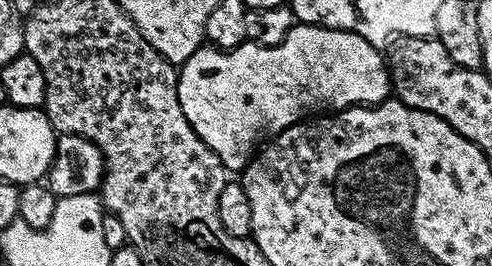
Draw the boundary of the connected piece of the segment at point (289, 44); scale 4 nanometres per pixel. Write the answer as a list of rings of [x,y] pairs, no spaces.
[[[296,25],[290,30],[288,37],[284,37],[284,41],[280,41],[280,45],[272,45],[271,47],[261,47],[247,41],[241,47],[233,47],[231,51],[220,51],[213,45],[203,45],[198,48],[196,53],[192,53],[192,57],[188,57],[186,62],[181,64],[178,71],[178,100],[184,109],[184,117],[188,117],[192,129],[220,157],[220,161],[226,166],[227,172],[230,173],[245,171],[247,163],[267,140],[279,135],[284,129],[302,122],[303,119],[317,117],[323,113],[343,111],[345,107],[361,107],[382,103],[391,94],[391,91],[387,60],[379,48],[372,46],[366,40],[365,35],[357,35],[355,31],[337,31],[331,27],[316,27],[313,25]]]

